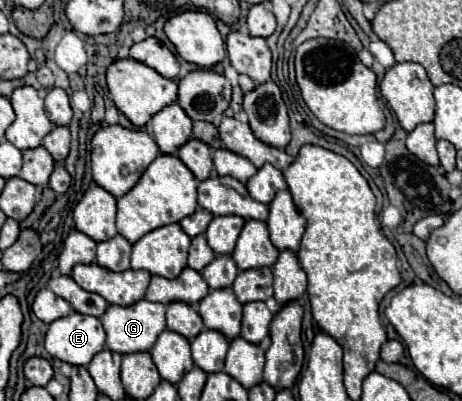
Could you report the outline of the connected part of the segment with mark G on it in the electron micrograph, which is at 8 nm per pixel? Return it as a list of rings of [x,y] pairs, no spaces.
[[[139,299],[133,305],[121,307],[121,305],[107,305],[103,317],[103,329],[107,333],[107,349],[117,351],[121,355],[135,353],[135,351],[149,351],[153,343],[157,341],[159,333],[165,329],[165,305],[151,303],[147,299]]]

